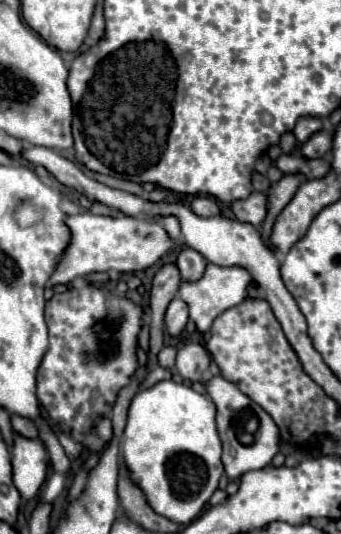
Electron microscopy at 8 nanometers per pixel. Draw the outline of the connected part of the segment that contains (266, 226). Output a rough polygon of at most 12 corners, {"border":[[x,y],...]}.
{"border":[[286,174],[272,184],[266,200],[266,218],[260,234],[276,254],[270,242],[274,222],[292,200],[304,174]]}

